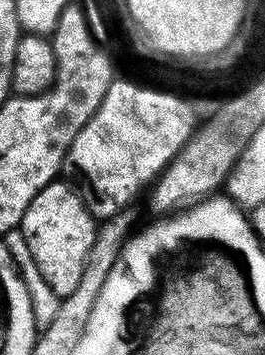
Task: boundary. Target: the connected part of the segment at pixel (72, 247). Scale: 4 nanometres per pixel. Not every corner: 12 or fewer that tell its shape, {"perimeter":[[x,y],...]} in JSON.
{"perimeter":[[63,180],[17,227],[45,284],[70,299],[97,220]]}

